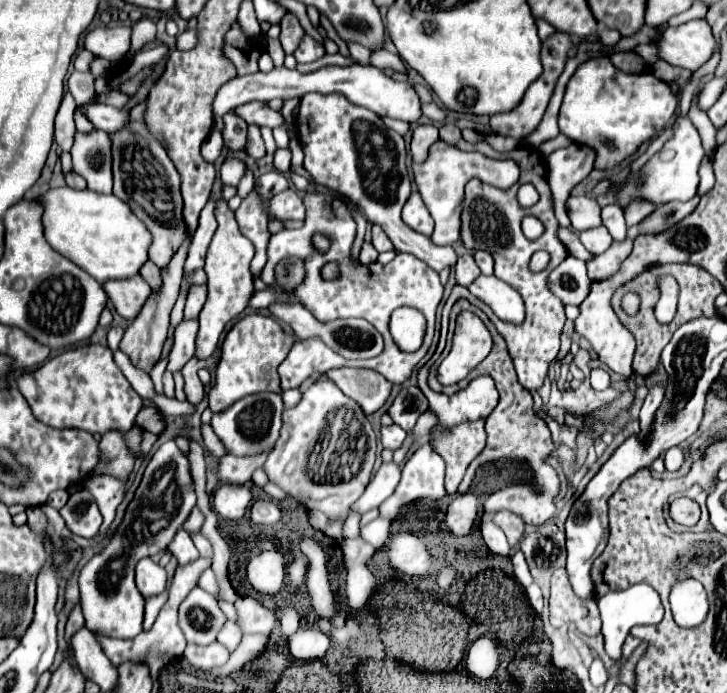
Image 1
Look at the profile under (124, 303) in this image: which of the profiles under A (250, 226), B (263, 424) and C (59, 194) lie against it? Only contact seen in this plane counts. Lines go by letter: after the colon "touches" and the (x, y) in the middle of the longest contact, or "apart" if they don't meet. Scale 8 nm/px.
A: apart
B: apart
C: touches (119, 278)

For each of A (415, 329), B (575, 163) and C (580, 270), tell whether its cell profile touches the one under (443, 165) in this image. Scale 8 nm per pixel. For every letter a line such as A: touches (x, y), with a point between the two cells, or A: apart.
A: apart
B: apart
C: apart

